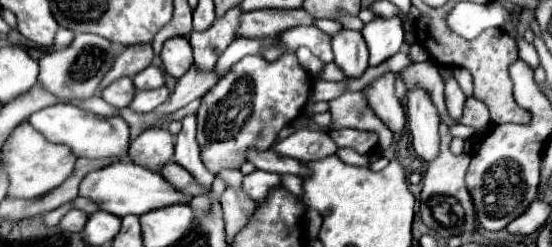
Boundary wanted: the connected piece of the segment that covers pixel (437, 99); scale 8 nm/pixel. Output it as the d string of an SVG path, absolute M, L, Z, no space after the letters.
M433 60L419 62L419 64L411 64L409 68L401 70L401 76L403 76L407 88L419 86L419 88L423 88L423 90L427 90L427 92L431 94L431 100L433 100L433 104L437 106L439 116L441 116L441 120L443 120L447 126L453 126L453 124L455 124L455 122L449 118L449 114L447 114L445 100L443 100L443 80L441 80L441 76L439 76L439 66L437 66Z

